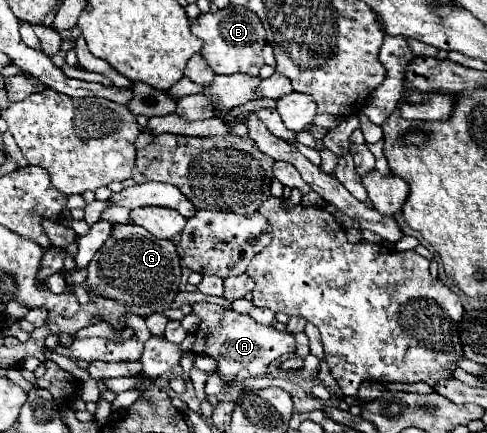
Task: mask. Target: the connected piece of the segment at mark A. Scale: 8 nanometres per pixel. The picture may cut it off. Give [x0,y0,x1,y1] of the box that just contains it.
[192,302,296,376]

